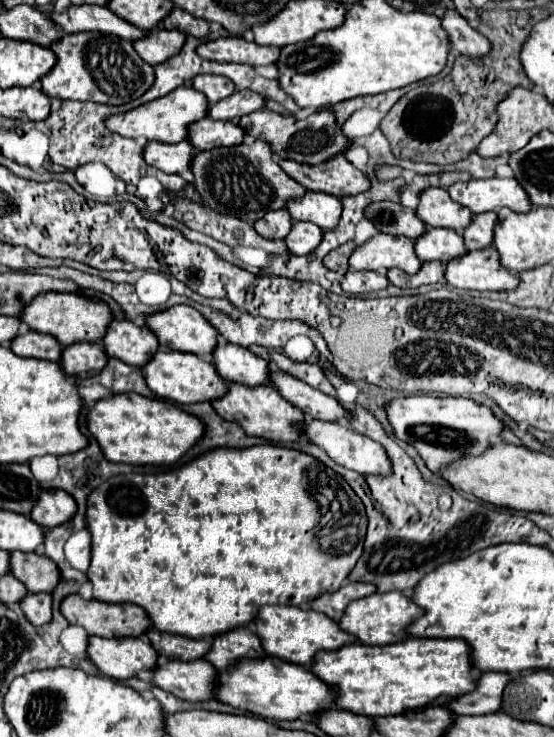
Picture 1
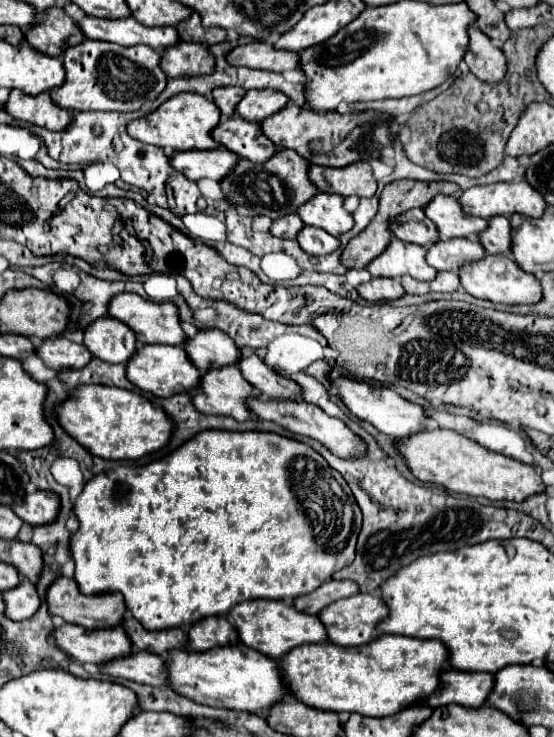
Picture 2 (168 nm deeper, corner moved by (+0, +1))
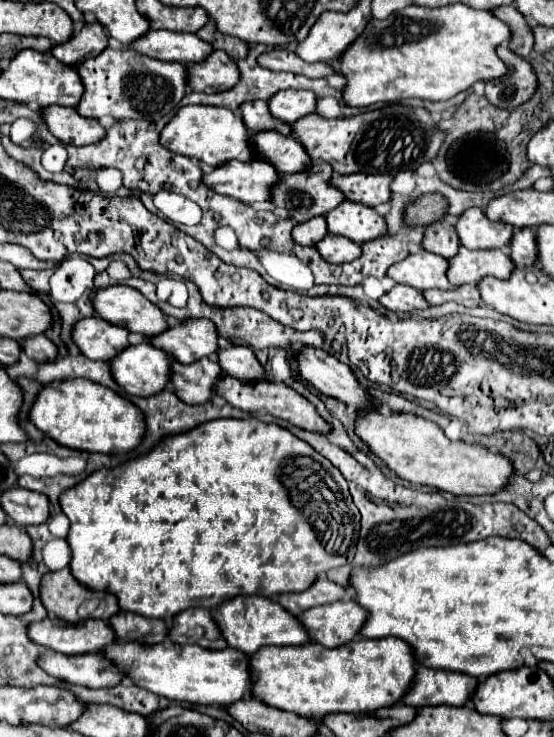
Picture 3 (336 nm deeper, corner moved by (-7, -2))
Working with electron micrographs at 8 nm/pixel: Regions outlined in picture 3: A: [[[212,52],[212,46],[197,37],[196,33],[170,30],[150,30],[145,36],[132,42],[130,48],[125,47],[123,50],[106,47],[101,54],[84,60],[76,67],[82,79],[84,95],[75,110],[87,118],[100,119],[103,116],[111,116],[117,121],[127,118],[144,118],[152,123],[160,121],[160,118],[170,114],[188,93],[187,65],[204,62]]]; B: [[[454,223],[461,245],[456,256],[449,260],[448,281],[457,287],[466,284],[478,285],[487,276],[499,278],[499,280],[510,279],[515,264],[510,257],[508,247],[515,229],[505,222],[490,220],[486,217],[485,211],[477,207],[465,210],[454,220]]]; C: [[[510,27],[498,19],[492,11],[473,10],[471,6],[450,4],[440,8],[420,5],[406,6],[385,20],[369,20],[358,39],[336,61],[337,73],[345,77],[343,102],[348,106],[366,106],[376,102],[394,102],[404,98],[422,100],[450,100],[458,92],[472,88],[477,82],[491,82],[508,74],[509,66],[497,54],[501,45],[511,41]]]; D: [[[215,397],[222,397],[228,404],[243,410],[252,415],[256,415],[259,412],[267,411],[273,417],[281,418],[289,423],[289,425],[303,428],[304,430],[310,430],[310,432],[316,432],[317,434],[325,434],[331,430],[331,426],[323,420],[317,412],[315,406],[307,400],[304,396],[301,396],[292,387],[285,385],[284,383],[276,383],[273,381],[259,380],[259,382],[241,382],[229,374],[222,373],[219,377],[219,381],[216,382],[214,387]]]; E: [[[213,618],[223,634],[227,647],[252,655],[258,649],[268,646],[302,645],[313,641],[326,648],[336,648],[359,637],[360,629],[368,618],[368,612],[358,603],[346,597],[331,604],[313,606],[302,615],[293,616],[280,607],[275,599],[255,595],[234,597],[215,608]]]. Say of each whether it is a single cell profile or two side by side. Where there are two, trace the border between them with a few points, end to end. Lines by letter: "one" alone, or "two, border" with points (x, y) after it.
A: two, border (130, 47), (132, 50), (139, 51), (149, 57), (164, 61), (180, 61), (186, 65)
B: two, border (461, 245), (469, 249), (507, 248)
C: one
D: one
E: two, border (294, 617), (299, 621), (310, 640)

